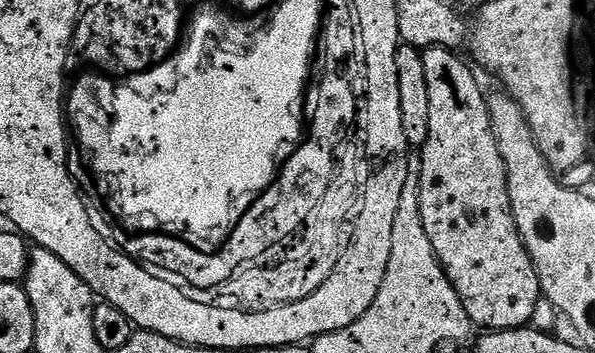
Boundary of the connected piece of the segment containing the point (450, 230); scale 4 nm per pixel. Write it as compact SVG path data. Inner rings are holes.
M431 46L423 53L424 76L428 76L428 140L420 147L420 165L422 175L420 176L420 220L424 220L424 232L428 232L428 240L432 240L432 248L438 257L438 263L444 268L452 288L456 288L456 294L460 296L460 302L464 304L464 310L473 320L475 327L483 331L491 330L514 330L517 326L527 325L533 319L538 303L543 301L544 295L542 285L538 279L538 273L534 267L534 261L526 246L518 235L516 220L512 212L512 200L508 192L508 176L504 168L504 156L500 156L500 148L496 144L496 136L492 132L490 123L490 107L487 95L482 95L474 74L457 58L453 49L445 46Z

